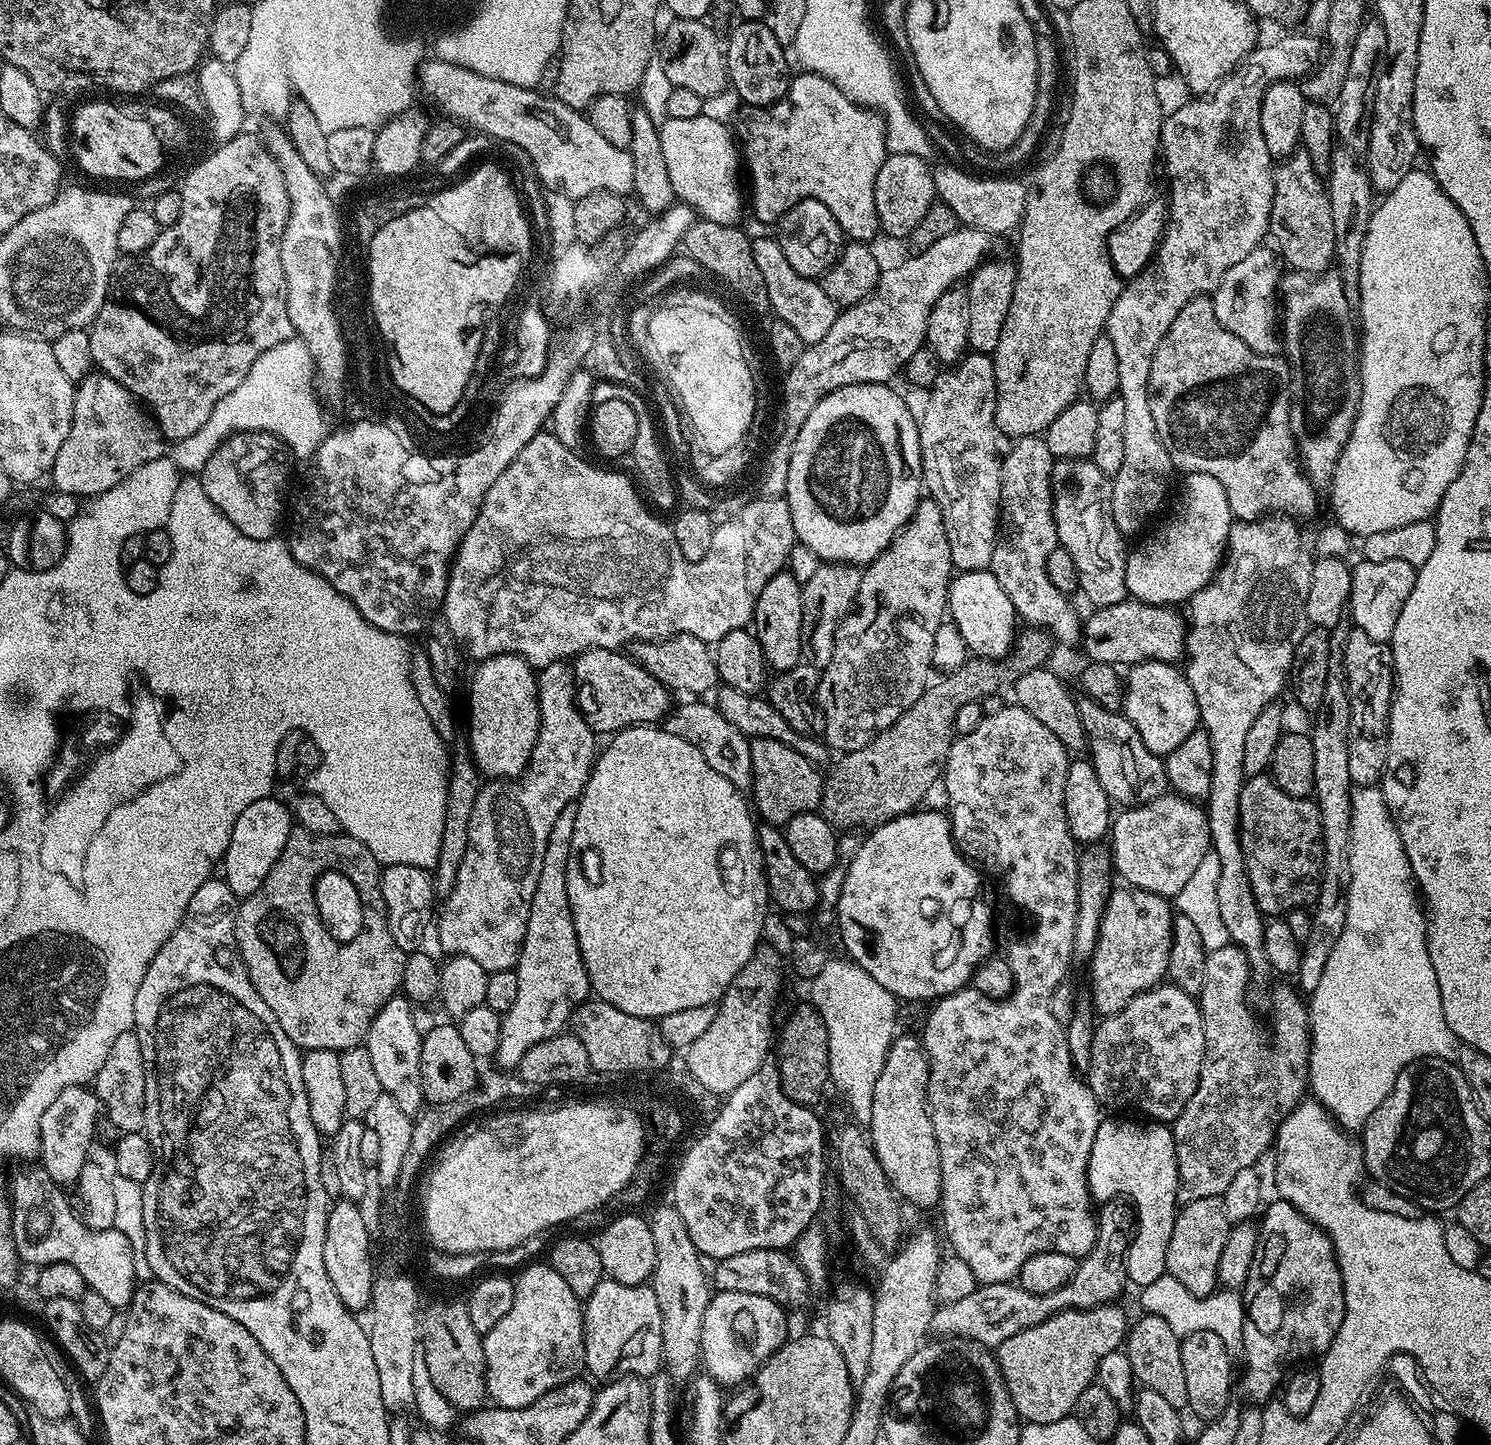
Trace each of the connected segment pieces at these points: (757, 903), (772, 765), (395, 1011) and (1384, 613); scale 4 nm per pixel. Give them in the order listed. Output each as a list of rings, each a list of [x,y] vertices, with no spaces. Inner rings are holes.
[[[650,724],[622,728],[609,740],[612,741],[609,742],[608,749],[605,752],[603,749],[597,755],[592,773],[588,775],[584,791],[580,793],[576,804],[572,853],[566,870],[566,894],[570,898],[574,930],[578,934],[578,946],[591,991],[610,1006],[622,1010],[622,1014],[656,1022],[662,1016],[678,1014],[678,1010],[694,1010],[694,1006],[716,1004],[730,982],[734,982],[742,966],[750,962],[761,943],[760,931],[764,928],[764,915],[770,909],[768,883],[764,877],[764,855],[756,837],[758,824],[750,811],[745,793],[735,788],[727,778],[722,778],[722,774],[718,774],[718,770],[714,770],[714,766],[706,762],[702,753],[690,746],[690,742],[686,742],[678,734],[670,734],[662,726]],[[608,890],[616,894],[614,902],[610,904],[608,900],[604,900],[604,894],[608,894]]]
[[[756,738],[751,741],[750,762],[752,763],[752,786],[750,800],[759,819],[766,824],[783,826],[803,812],[819,809],[824,781],[817,765],[806,762],[798,750],[770,738]]]
[[[403,995],[391,996],[372,1022],[364,1036],[362,1047],[370,1054],[370,1063],[378,1073],[381,1089],[407,1116],[415,1117],[425,1107],[420,1073],[420,1051],[422,1050],[422,1032],[416,1029],[416,1020],[412,1017],[413,1005]]]
[[[1359,561],[1360,565],[1352,568],[1352,585],[1348,595],[1347,611],[1351,623],[1362,634],[1370,634],[1378,642],[1388,644],[1394,634],[1394,626],[1398,626],[1398,614],[1402,614],[1402,606],[1406,606],[1406,598],[1410,598],[1410,590],[1414,590],[1417,568],[1410,562],[1370,562]]]

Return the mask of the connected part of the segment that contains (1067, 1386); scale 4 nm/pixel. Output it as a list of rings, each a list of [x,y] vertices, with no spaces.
[[[1119,1303],[1103,1304],[1097,1308],[1071,1308],[1065,1312],[1046,1318],[1046,1322],[1038,1322],[1038,1326],[1030,1326],[1022,1330],[1022,1334],[1014,1334],[1014,1338],[1006,1338],[994,1350],[994,1355],[1004,1385],[1014,1402],[1014,1410],[1021,1421],[1029,1424],[1049,1424],[1059,1420],[1067,1420],[1075,1413],[1076,1403],[1082,1390],[1090,1386],[1096,1378],[1098,1362],[1106,1358],[1106,1354],[1117,1351],[1125,1343],[1130,1327],[1130,1319],[1119,1308]]]

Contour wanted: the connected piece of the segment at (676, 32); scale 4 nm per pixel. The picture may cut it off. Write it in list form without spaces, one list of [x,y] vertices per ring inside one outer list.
[[[669,19],[668,29],[662,32],[664,58],[662,65],[673,88],[692,90],[703,98],[716,96],[729,87],[726,52],[714,37],[708,33],[704,20]]]

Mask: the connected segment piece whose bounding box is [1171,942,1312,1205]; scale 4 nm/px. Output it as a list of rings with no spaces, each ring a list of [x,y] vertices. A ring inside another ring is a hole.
[[[1231,942],[1220,949],[1209,951],[1206,958],[1206,982],[1202,982],[1198,1003],[1208,1048],[1204,1052],[1198,1090],[1194,1090],[1190,1102],[1186,1102],[1182,1114],[1171,1125],[1178,1162],[1178,1200],[1181,1205],[1198,1198],[1223,1196],[1226,1186],[1230,1186],[1230,1178],[1234,1178],[1238,1170],[1253,1167],[1257,1163],[1255,1160],[1267,1148],[1273,1147],[1276,1112],[1291,1112],[1306,1096],[1312,1027],[1308,1024],[1308,1004],[1305,997],[1295,987],[1280,988],[1273,994],[1272,1044],[1264,1044],[1264,1036],[1260,1033],[1251,1010],[1240,1004],[1248,992],[1248,968],[1250,969],[1250,961],[1247,954]]]

